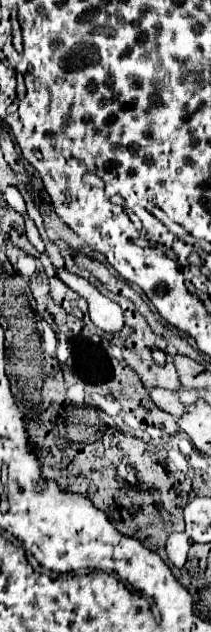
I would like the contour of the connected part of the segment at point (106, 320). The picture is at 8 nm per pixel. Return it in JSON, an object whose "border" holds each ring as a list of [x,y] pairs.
{"border":[[[56,269],[60,281],[70,287],[72,291],[76,291],[78,295],[82,295],[86,301],[88,301],[88,313],[90,313],[90,321],[106,331],[106,333],[116,333],[122,329],[124,325],[124,315],[122,315],[122,309],[118,303],[110,301],[108,297],[104,297],[88,279],[76,275],[76,273],[70,273],[66,269]]]}

